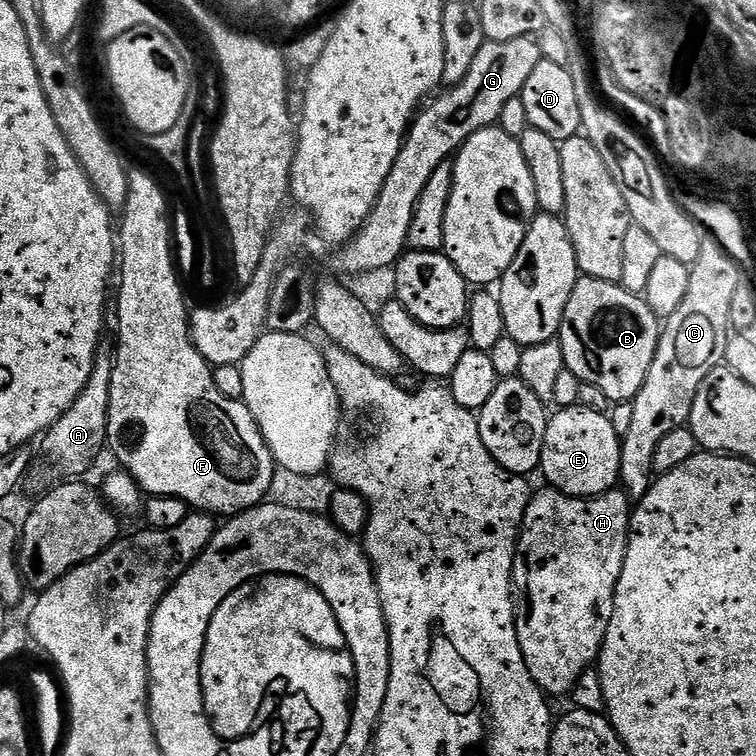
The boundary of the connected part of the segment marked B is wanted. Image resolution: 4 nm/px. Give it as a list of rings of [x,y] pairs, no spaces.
[[[581,275],[566,302],[558,339],[564,355],[564,367],[573,372],[581,384],[602,390],[605,401],[635,400],[650,362],[658,350],[662,331],[661,321],[650,310],[643,295],[598,278]]]

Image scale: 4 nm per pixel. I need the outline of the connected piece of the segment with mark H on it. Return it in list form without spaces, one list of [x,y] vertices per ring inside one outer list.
[[[545,487],[545,492],[537,491],[528,502],[528,509],[520,523],[516,555],[518,559],[512,565],[514,577],[514,599],[516,601],[516,633],[518,646],[522,650],[522,658],[526,662],[526,670],[530,670],[532,681],[539,686],[540,691],[552,696],[567,697],[578,682],[578,678],[586,669],[593,667],[599,661],[600,651],[606,638],[606,630],[610,626],[610,618],[614,610],[614,594],[618,586],[618,578],[622,574],[622,566],[628,549],[628,526],[630,523],[630,497],[623,490],[609,490],[601,496],[565,496],[555,488]]]

